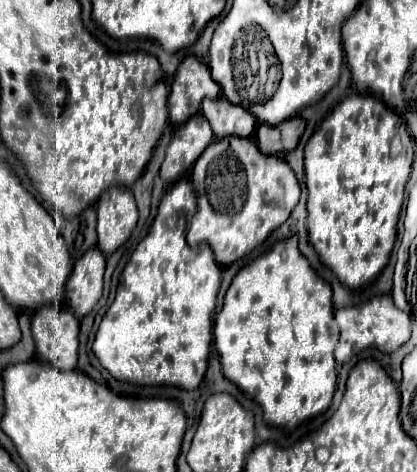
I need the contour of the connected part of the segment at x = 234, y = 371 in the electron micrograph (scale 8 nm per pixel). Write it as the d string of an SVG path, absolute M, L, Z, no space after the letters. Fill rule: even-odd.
M298 237L278 241L268 253L240 269L224 295L224 305L214 317L214 345L220 353L222 373L264 409L264 419L284 429L294 429L308 417L326 411L336 391L334 349L338 329L330 285L314 273L298 249Z

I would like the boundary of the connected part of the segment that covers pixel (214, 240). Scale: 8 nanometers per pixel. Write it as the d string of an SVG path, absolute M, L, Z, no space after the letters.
M224 137L212 141L192 169L192 185L198 193L198 213L188 229L188 243L206 241L220 265L230 265L260 245L276 227L280 227L300 199L300 183L292 167L278 155L264 155L252 137Z

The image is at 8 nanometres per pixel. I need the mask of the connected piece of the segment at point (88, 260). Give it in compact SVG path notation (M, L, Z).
M98 247L88 249L74 263L74 271L66 283L66 295L78 319L88 315L100 301L104 267L106 267L106 257Z

